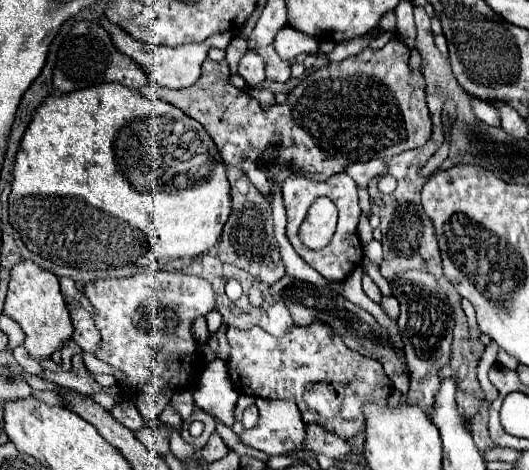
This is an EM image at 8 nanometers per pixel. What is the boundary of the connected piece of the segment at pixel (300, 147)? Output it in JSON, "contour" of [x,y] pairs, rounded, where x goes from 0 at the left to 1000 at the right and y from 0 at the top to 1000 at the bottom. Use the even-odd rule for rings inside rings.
{"contour":[[[743,81],[732,98],[724,98],[724,102],[716,102],[716,106],[694,102],[694,106],[686,106],[686,111],[679,111],[675,119],[664,119],[664,123],[656,123],[656,128],[648,128],[648,132],[622,132],[622,136],[611,140],[611,145],[599,145],[599,149],[580,153],[577,166],[546,196],[543,217],[539,217],[539,221],[516,221],[509,234],[493,234],[490,213],[482,213],[478,204],[471,204],[463,191],[448,191],[444,183],[433,179],[437,153],[433,153],[433,140],[429,140],[425,128],[418,128],[418,132],[388,128],[388,132],[384,132],[384,145],[380,145],[376,170],[372,170],[365,183],[357,183],[357,187],[346,187],[346,191],[319,191],[319,187],[285,179],[285,183],[274,187],[274,200],[278,200],[282,209],[297,209],[297,213],[319,217],[319,221],[342,230],[353,247],[369,251],[369,255],[391,277],[391,285],[403,294],[403,302],[406,302],[406,311],[410,311],[418,336],[422,336],[429,349],[452,353],[452,357],[471,374],[471,383],[482,391],[482,400],[486,400],[505,426],[512,426],[512,400],[516,400],[516,396],[531,396],[531,387],[539,387],[539,379],[546,379],[546,370],[569,370],[573,379],[588,379],[588,383],[618,383],[622,374],[629,374],[629,370],[637,370],[637,366],[648,366],[652,353],[656,353],[660,345],[679,345],[679,340],[698,340],[698,336],[728,336],[728,340],[735,340],[735,336],[743,336],[743,332],[750,332],[750,328],[758,328],[758,323],[766,323],[766,319],[773,319],[773,315],[792,315],[792,311],[800,311],[800,306],[811,298],[811,289],[815,289],[815,251],[811,251],[811,234],[807,234],[807,221],[803,221],[803,170],[800,170],[796,157],[777,157],[777,149],[773,149],[773,140],[769,140],[773,115],[777,115],[773,102],[762,98],[754,85]]]}

